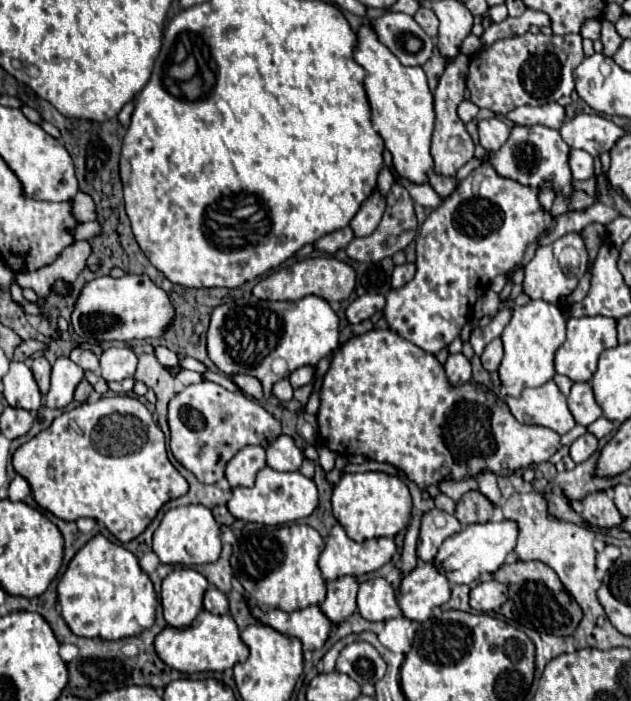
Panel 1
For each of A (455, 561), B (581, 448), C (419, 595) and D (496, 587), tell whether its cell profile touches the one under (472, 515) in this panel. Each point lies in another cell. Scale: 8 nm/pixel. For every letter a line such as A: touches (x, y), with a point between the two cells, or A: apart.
A: touches (478, 522)
B: apart
C: apart
D: apart

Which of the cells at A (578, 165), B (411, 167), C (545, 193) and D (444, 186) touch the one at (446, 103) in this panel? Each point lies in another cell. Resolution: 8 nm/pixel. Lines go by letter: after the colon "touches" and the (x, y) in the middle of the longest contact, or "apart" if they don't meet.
A: apart
B: touches (432, 130)
C: apart
D: touches (441, 174)

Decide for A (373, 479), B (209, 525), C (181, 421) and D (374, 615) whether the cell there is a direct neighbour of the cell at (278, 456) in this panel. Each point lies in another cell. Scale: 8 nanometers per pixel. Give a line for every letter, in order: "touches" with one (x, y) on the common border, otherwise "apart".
A: apart
B: apart
C: touches (274, 440)
D: apart

